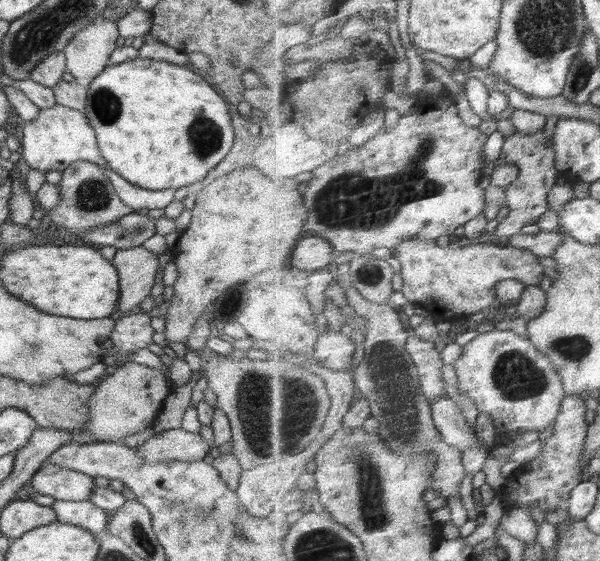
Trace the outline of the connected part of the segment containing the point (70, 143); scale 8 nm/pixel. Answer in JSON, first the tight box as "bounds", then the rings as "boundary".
{"bounds":[19,104,107,174],"boundary":[[[56,104],[39,111],[33,121],[25,122],[23,127],[23,147],[19,151],[27,166],[47,174],[47,172],[63,172],[65,168],[79,161],[87,161],[94,165],[107,167],[105,159],[97,148],[95,133],[85,114]]]}

